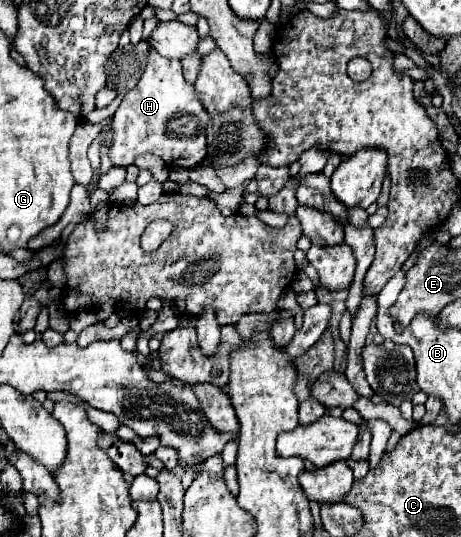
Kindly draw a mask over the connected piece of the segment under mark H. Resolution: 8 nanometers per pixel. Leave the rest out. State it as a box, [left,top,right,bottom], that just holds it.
[108,46,208,168]

